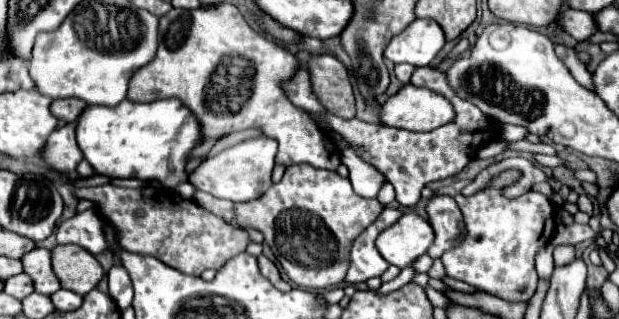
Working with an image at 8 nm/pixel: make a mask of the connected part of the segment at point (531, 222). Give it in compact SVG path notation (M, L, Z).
M503 172L499 178L491 182L489 188L479 190L473 196L463 196L457 194L455 202L459 204L463 212L463 222L465 222L465 238L461 240L459 246L447 250L447 254L441 256L441 262L445 266L445 272L451 278L457 278L477 290L495 294L507 302L527 302L537 288L537 272L535 272L535 254L549 242L549 236L555 232L555 208L551 200L545 194L539 194L531 190L529 194L523 194L521 198L505 198L503 188L513 184L519 176L511 172Z

